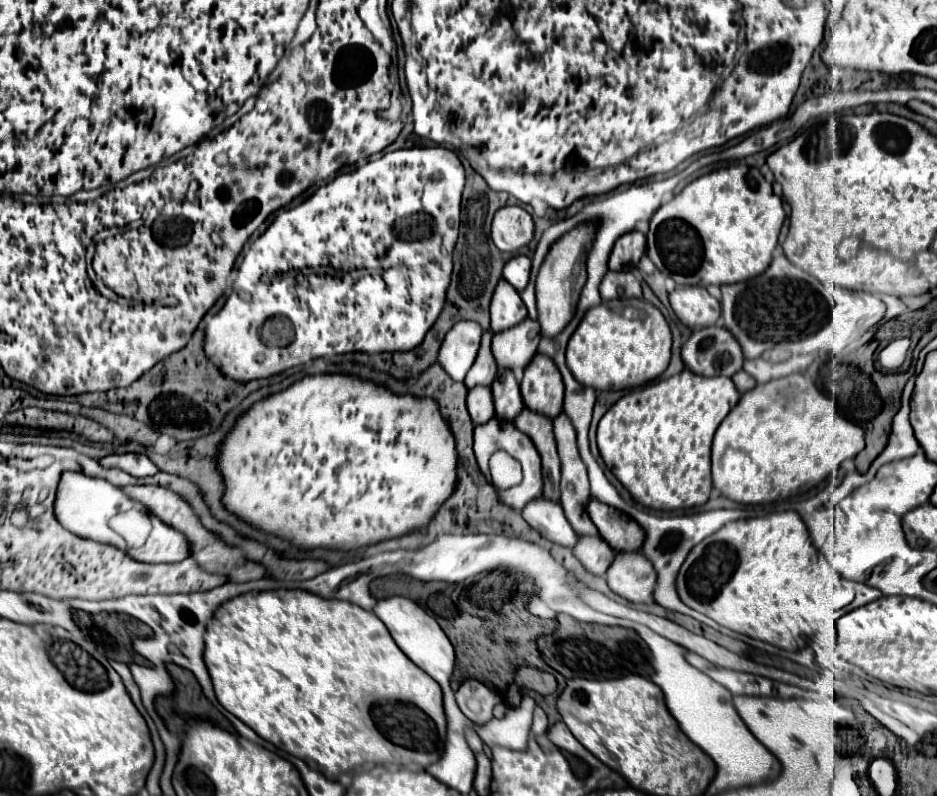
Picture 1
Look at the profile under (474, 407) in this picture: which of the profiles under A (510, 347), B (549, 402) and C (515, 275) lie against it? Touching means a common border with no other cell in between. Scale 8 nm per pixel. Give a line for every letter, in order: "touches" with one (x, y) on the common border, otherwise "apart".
A: apart
B: apart
C: apart

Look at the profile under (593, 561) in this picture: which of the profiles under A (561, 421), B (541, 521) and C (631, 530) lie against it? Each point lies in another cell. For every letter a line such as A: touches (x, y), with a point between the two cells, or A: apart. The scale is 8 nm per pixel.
A: touches (587, 535)
B: touches (575, 542)
C: touches (606, 541)

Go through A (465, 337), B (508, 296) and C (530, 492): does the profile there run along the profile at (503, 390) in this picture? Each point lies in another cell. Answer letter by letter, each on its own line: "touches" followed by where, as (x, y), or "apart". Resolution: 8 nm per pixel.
A: apart
B: apart
C: touches (501, 419)

